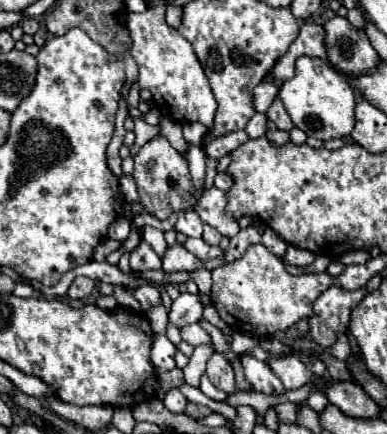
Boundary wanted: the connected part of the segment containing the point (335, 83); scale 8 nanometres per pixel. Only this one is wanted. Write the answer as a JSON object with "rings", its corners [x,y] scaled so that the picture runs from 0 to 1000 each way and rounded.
{"rings":[[[778,129],[762,143],[762,175],[731,189],[721,207],[721,226],[731,230],[731,244],[742,249],[752,281],[767,295],[778,295],[793,313],[824,323],[855,323],[855,318],[886,318],[912,300],[917,212],[891,184],[891,175],[886,171],[876,175],[876,166],[829,134]]]}

